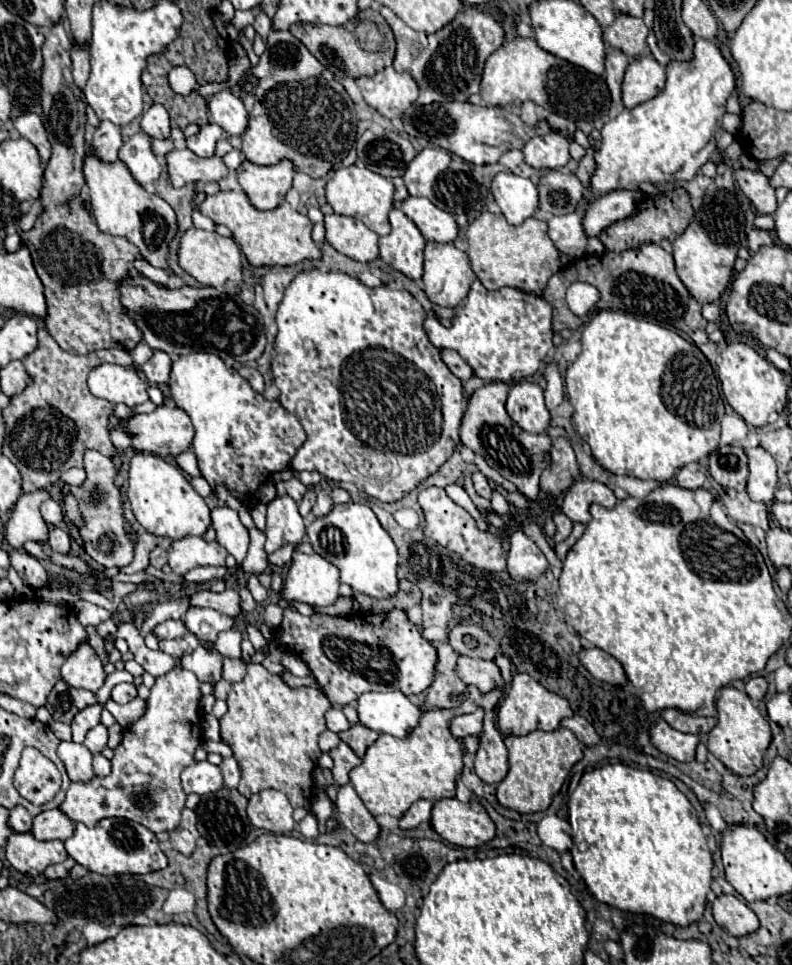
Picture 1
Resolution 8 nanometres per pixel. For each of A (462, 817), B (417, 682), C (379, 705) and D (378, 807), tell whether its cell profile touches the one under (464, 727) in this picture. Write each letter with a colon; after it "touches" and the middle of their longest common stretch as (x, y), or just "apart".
A: apart
B: apart
C: apart
D: touches (451, 732)

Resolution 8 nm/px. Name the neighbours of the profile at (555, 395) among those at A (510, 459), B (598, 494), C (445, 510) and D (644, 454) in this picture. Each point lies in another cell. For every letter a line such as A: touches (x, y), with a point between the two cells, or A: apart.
A: apart
B: apart
C: apart
D: touches (563, 386)

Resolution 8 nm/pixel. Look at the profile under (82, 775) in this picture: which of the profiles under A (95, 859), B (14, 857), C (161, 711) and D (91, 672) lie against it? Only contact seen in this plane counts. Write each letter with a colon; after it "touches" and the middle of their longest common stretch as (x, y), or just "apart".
A: apart
B: apart
C: touches (83, 781)
D: apart

